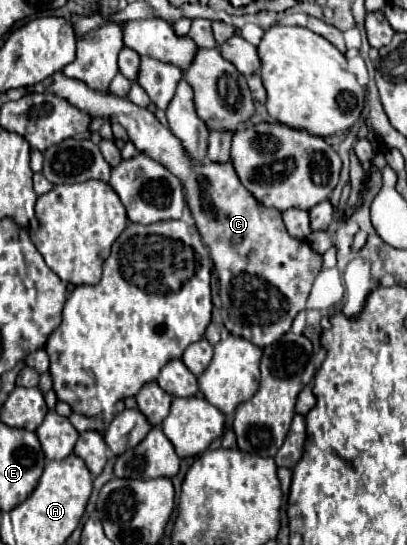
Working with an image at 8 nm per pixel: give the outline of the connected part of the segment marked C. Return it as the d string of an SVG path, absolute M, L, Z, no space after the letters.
M60 71L28 89L64 97L92 117L118 121L128 131L130 141L140 153L158 161L180 179L186 203L190 207L198 233L210 251L214 271L220 279L222 319L232 335L244 337L258 347L266 347L290 331L294 317L306 309L306 299L310 295L312 283L322 269L322 255L316 253L308 245L308 241L294 239L286 231L280 211L262 205L240 183L232 161L194 161L186 153L182 141L168 127L164 127L154 117L154 113L130 103L128 99L96 93L82 81L64 77Z

